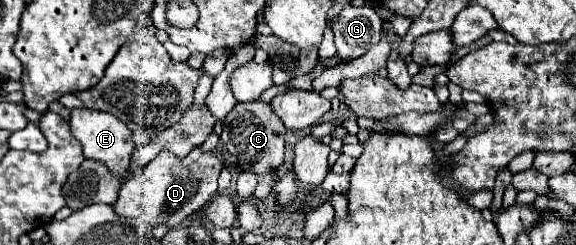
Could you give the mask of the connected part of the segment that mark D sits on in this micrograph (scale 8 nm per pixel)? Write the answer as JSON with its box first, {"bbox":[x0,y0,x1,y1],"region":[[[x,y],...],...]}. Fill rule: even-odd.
{"bbox":[114,148,222,226],"region":[[[194,148],[194,152],[190,152],[182,160],[170,156],[170,152],[160,152],[134,178],[122,184],[118,200],[114,204],[114,212],[124,218],[140,218],[150,226],[180,226],[188,216],[200,212],[216,194],[222,168],[222,158],[216,154],[216,150],[202,152],[202,148]]]}

